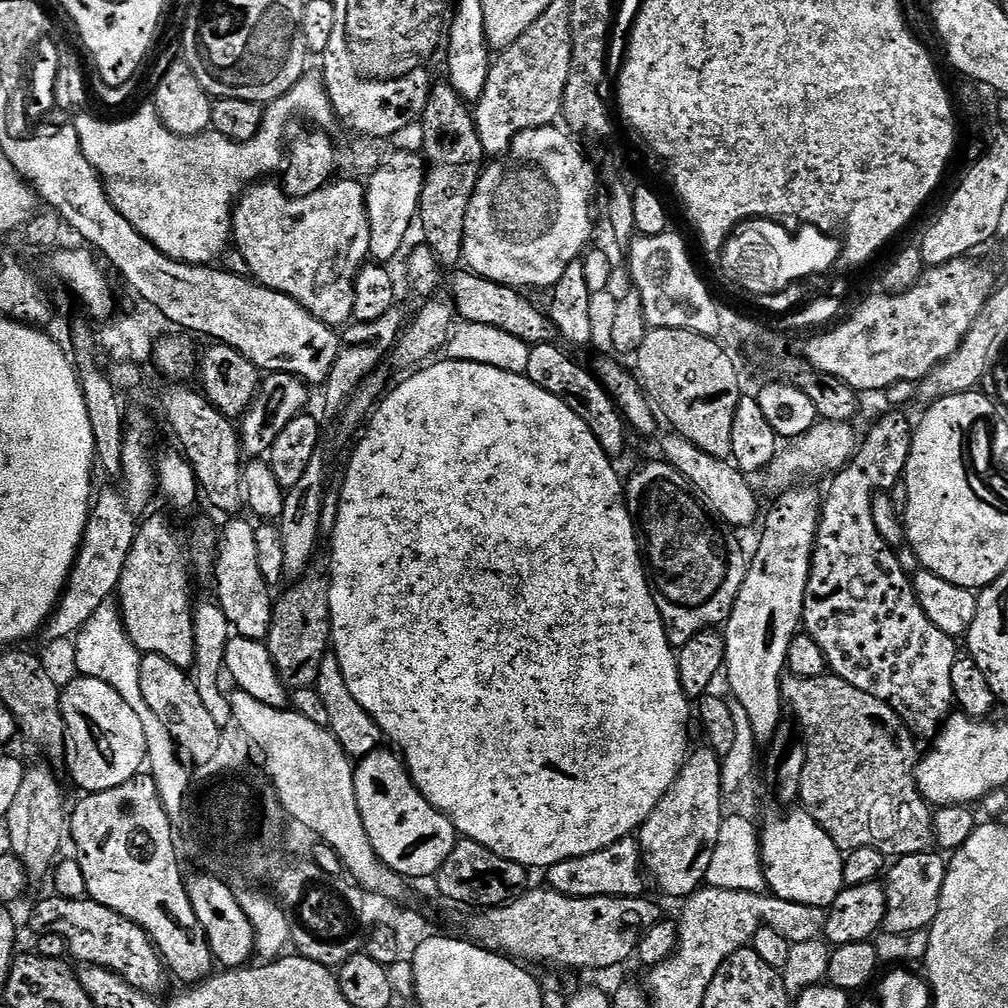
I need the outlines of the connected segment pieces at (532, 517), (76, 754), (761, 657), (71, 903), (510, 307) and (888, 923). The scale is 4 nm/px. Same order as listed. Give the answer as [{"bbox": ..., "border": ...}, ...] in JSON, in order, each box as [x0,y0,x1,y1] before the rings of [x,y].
[{"bbox":[328,359,694,870],"border":[[[440,359],[408,374],[413,376],[406,377],[396,389],[393,387],[380,400],[367,421],[362,435],[352,448],[352,457],[346,470],[346,484],[342,487],[341,505],[338,506],[337,525],[334,526],[330,539],[332,545],[332,576],[330,575],[328,585],[330,598],[328,619],[332,622],[330,648],[338,658],[338,666],[342,668],[342,678],[346,678],[346,686],[350,688],[350,694],[354,694],[358,706],[362,706],[362,710],[366,710],[366,714],[370,714],[378,722],[381,733],[387,739],[389,736],[397,744],[395,747],[407,764],[408,773],[416,783],[416,789],[427,796],[428,801],[439,812],[451,818],[456,825],[457,833],[461,837],[494,850],[494,854],[510,862],[518,862],[526,869],[547,870],[558,862],[566,862],[570,858],[582,858],[586,854],[606,850],[614,846],[614,842],[627,840],[633,834],[639,833],[646,818],[650,818],[654,806],[658,806],[658,802],[662,802],[664,795],[672,789],[672,784],[678,778],[684,761],[690,755],[688,719],[693,719],[694,712],[690,707],[688,695],[682,690],[682,682],[678,678],[677,653],[674,651],[673,641],[668,639],[668,628],[652,597],[646,564],[642,559],[642,544],[638,539],[638,529],[632,522],[631,512],[628,511],[626,488],[622,483],[622,476],[620,480],[615,466],[612,465],[615,464],[613,457],[605,454],[598,438],[594,438],[590,426],[586,426],[586,422],[578,418],[578,414],[574,414],[574,410],[570,410],[570,406],[566,406],[562,398],[554,398],[554,394],[542,390],[542,386],[535,384],[527,374],[507,373],[506,370],[480,365],[478,362]]]},{"bbox":[60,675,148,793],"border":[[[79,675],[62,689],[60,709],[70,748],[72,744],[72,780],[81,793],[114,790],[114,786],[141,775],[148,758],[141,719],[117,690],[98,678]]]},{"bbox":[722,486,821,741],"border":[[[793,486],[775,497],[776,505],[763,517],[764,526],[760,533],[760,545],[757,553],[748,560],[748,573],[738,590],[732,612],[722,631],[726,642],[724,666],[728,676],[728,688],[731,699],[742,704],[750,716],[751,725],[757,741],[772,740],[776,736],[776,727],[780,724],[782,697],[780,682],[786,672],[786,661],[790,642],[798,634],[804,619],[804,595],[806,582],[810,578],[812,551],[816,545],[816,531],[820,521],[821,493],[812,488]]]},{"bbox":[28,894,166,994],"border":[[[49,894],[45,900],[37,902],[28,924],[36,931],[36,934],[48,932],[61,935],[65,939],[67,955],[73,961],[81,960],[79,962],[81,965],[93,964],[110,970],[121,976],[134,990],[156,994],[156,991],[164,984],[166,965],[161,960],[159,952],[156,951],[156,945],[137,924],[122,918],[122,914],[98,902],[87,898],[67,900],[61,896]]]},{"bbox":[451,270,557,346],"border":[[[471,270],[453,271],[451,303],[454,305],[455,315],[466,323],[482,323],[484,326],[505,331],[513,335],[529,346],[547,344],[557,339],[556,327],[552,324],[552,318],[547,311],[535,308],[527,300],[523,291],[509,288],[507,284],[499,284],[493,280],[487,280],[477,276]]]},{"bbox":[883,850,948,935],"border":[[[929,850],[901,856],[895,863],[896,865],[893,868],[891,865],[886,872],[886,907],[883,931],[906,935],[914,931],[931,929],[934,918],[940,909],[942,886],[946,882],[948,873],[948,860],[939,851]]]}]

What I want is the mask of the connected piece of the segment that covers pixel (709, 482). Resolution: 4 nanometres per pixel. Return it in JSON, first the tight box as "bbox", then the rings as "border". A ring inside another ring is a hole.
{"bbox":[660,431,761,526],"border":[[[669,431],[667,435],[668,437],[660,444],[660,452],[664,455],[661,457],[692,483],[705,505],[729,526],[755,525],[761,512],[760,504],[756,501],[756,492],[752,489],[751,482],[748,481],[751,479],[741,472],[731,459],[714,458],[710,454],[698,450],[698,446],[694,446],[694,442],[682,438],[674,431]]]}

